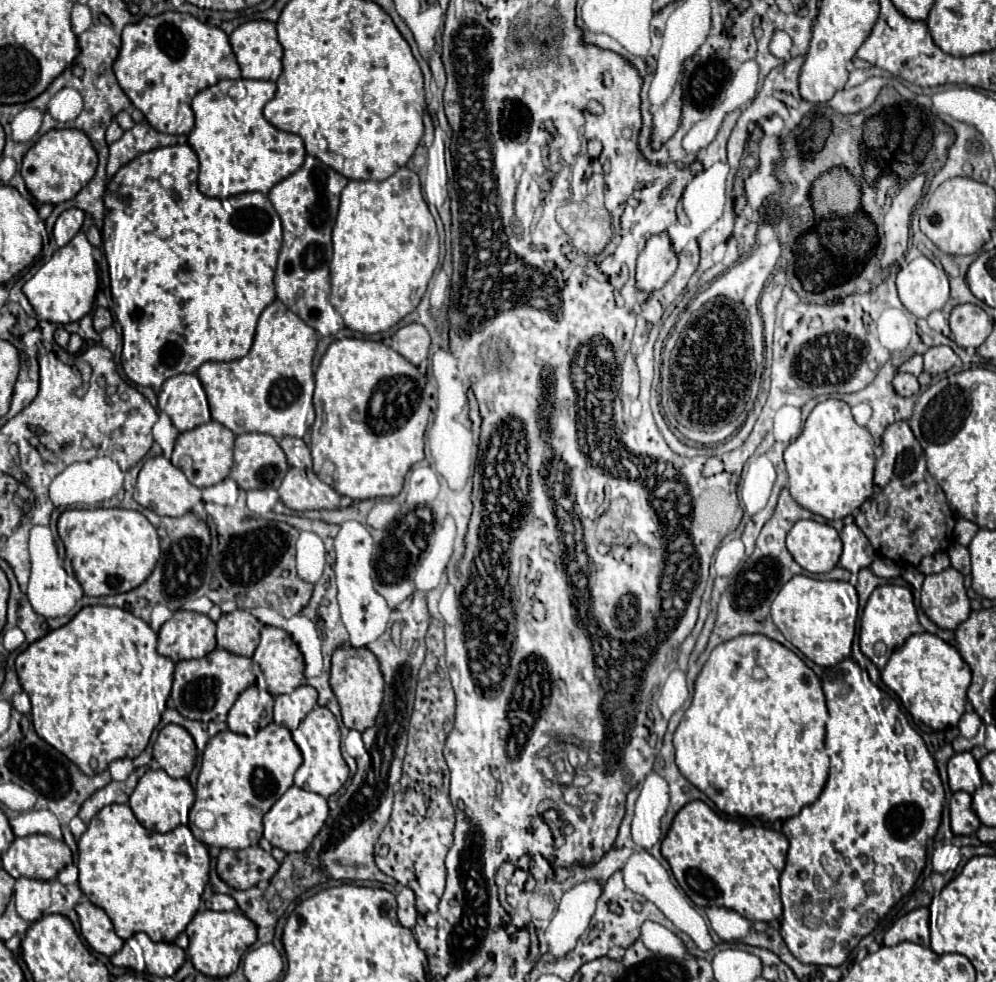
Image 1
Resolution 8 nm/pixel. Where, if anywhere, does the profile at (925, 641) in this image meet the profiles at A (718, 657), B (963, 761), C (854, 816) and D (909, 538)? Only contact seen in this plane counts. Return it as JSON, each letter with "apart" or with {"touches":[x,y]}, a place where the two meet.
{"A":"apart","B":"apart","C":{"touches":[907,715]},"D":"apart"}

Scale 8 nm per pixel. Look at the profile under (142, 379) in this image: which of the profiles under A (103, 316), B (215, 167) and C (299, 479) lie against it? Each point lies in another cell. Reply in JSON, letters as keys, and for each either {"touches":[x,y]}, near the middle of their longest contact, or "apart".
{"A":{"touches":[113,315]},"B":{"touches":[198,173]},"C":"apart"}

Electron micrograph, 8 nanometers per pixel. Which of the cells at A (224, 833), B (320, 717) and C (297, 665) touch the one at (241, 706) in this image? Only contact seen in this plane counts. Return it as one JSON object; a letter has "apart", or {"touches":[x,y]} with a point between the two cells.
{"A":{"touches":[248,735]},"B":"apart","C":{"touches":[265,690]}}

